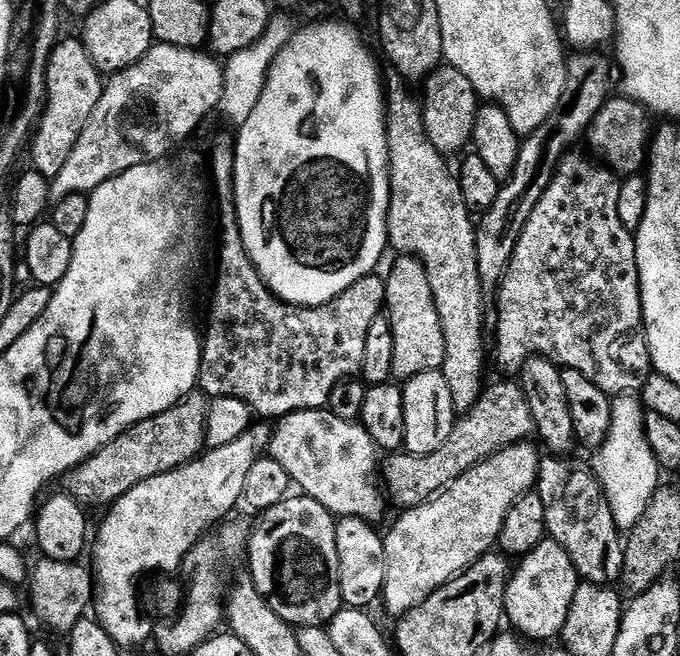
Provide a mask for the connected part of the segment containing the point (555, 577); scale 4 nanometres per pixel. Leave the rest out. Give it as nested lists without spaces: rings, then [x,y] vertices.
[[[546,538],[534,550],[530,550],[528,555],[515,565],[510,579],[504,589],[504,615],[507,623],[512,623],[524,636],[529,636],[532,640],[556,640],[560,631],[566,626],[566,614],[570,614],[570,606],[574,602],[576,588],[582,583],[582,577],[577,572],[570,554],[557,540]]]

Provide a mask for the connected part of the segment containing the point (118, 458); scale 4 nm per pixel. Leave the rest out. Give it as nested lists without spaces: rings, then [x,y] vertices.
[[[197,390],[179,404],[170,406],[170,410],[127,428],[121,436],[98,449],[77,468],[70,469],[62,480],[63,491],[73,496],[85,509],[104,510],[122,498],[122,494],[134,490],[134,486],[197,459],[206,448],[204,431],[209,403],[209,397]]]

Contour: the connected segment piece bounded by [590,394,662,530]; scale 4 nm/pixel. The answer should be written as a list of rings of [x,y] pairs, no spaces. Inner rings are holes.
[[[617,395],[612,401],[610,434],[603,447],[595,449],[596,456],[590,463],[602,490],[610,502],[614,522],[621,530],[630,530],[646,514],[646,506],[652,501],[662,480],[660,463],[650,450],[648,435],[644,429],[646,409],[635,395]]]

